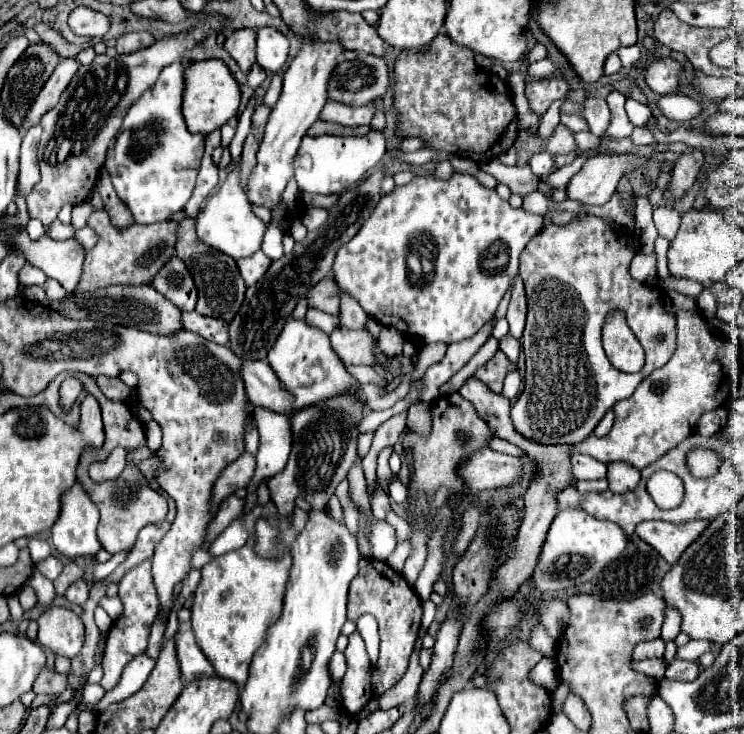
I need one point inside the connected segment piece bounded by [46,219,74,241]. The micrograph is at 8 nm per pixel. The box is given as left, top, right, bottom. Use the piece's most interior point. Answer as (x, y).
(58, 230)

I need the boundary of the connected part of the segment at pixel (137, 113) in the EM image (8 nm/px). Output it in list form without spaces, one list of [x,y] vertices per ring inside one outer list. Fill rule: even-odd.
[[[172,63],[162,69],[154,87],[144,91],[144,95],[136,103],[132,103],[124,117],[120,135],[108,149],[106,169],[110,171],[110,178],[118,197],[132,213],[135,223],[150,225],[166,221],[170,215],[174,215],[186,205],[194,191],[198,167],[204,153],[204,135],[194,135],[186,131],[186,123],[182,117],[182,93],[184,93],[184,67],[182,63]]]

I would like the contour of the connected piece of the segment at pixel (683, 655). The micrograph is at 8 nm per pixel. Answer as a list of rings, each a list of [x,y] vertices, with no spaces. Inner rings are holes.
[[[688,641],[684,647],[678,647],[676,649],[676,655],[674,659],[686,659],[686,661],[698,661],[698,657],[706,651],[718,651],[720,647],[714,645],[714,643],[708,643],[708,641]]]

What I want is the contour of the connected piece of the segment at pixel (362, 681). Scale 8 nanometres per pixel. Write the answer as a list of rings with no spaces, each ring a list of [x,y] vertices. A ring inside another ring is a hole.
[[[356,631],[348,639],[350,643],[344,651],[348,669],[340,685],[340,693],[342,693],[340,707],[346,715],[356,715],[364,709],[364,705],[374,695],[371,684],[372,665],[370,665],[370,657],[366,653],[364,639],[360,637],[360,633]]]

